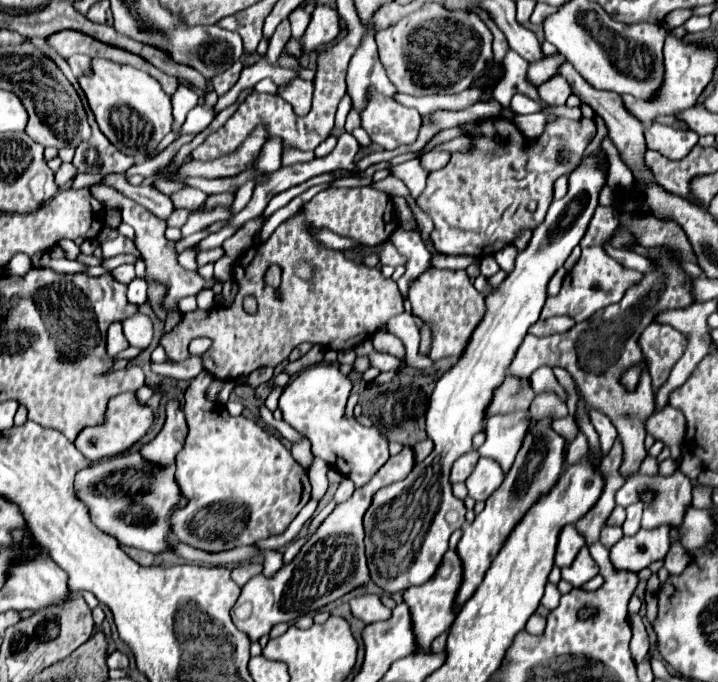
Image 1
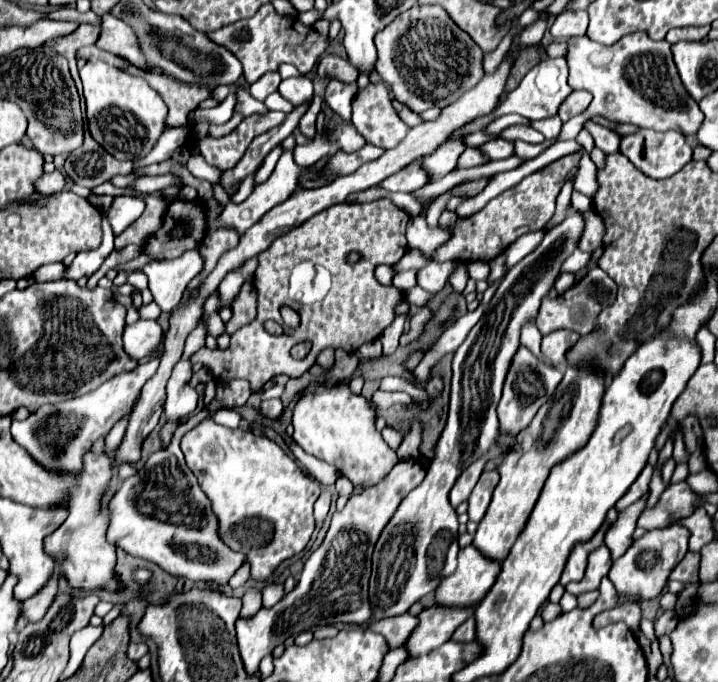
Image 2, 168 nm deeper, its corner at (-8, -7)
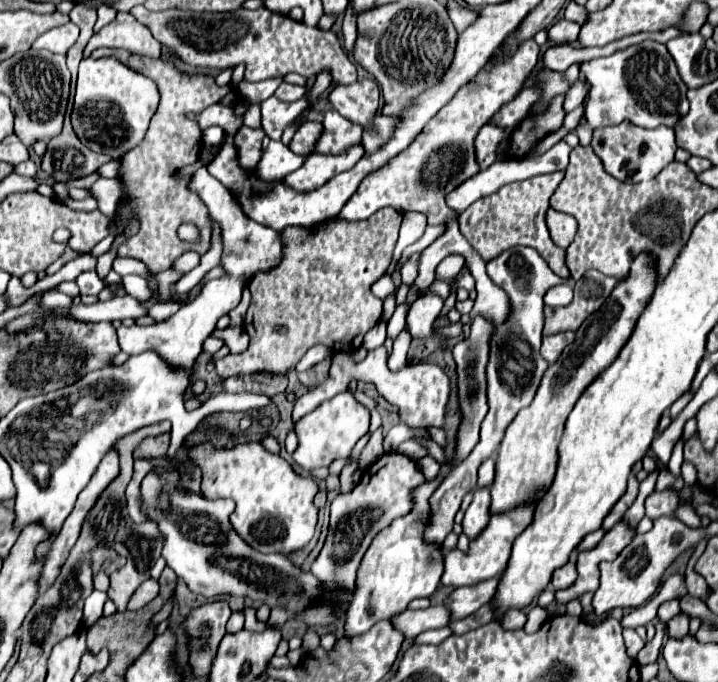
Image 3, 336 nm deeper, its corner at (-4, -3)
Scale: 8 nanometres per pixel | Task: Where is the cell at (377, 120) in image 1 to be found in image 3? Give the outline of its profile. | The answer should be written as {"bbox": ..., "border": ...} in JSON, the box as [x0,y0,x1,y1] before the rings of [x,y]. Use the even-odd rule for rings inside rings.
{"bbox":[328,79,380,131],"border":[[[376,79],[340,85],[330,91],[328,101],[342,117],[370,131],[374,129],[374,117],[380,111],[380,85],[376,85]]]}

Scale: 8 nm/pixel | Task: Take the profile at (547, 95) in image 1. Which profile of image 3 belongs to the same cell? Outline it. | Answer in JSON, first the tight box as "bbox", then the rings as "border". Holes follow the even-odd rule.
{"bbox":[564,81,588,113],"border":[[[576,81],[576,83],[572,85],[572,89],[568,91],[566,99],[564,99],[564,111],[570,113],[572,109],[580,107],[582,101],[584,101],[584,97],[586,97],[586,91],[588,91],[588,87],[586,87],[582,81]]]}

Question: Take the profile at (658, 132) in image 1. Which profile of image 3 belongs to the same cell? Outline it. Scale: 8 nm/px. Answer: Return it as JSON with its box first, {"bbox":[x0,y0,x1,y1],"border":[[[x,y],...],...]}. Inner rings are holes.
{"bbox":[592,123,676,183],"border":[[[620,123],[616,127],[594,129],[592,147],[596,155],[602,159],[606,171],[624,183],[640,183],[656,177],[668,163],[674,161],[676,153],[676,137],[670,127],[636,127],[634,123]]]}

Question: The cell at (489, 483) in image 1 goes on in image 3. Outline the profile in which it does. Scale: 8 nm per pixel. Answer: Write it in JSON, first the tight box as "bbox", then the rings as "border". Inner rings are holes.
{"bbox":[462,487,490,539],"border":[[[478,487],[462,519],[462,529],[468,535],[468,539],[474,539],[488,525],[488,505],[490,505],[488,487]]]}

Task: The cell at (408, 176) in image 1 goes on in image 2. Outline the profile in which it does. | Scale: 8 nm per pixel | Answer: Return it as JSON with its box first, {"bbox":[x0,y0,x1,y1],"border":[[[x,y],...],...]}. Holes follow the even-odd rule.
{"bbox":[424,137,466,179],"border":[[[458,137],[458,139],[450,139],[446,141],[444,145],[440,145],[428,159],[424,159],[424,167],[430,175],[430,179],[440,179],[444,177],[446,173],[450,173],[454,167],[456,167],[456,161],[458,157],[462,155],[462,151],[466,149],[466,143],[464,143],[464,137]]]}

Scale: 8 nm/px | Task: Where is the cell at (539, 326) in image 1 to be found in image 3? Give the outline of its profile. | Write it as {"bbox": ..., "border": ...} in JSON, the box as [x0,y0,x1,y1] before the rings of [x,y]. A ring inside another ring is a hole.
{"bbox":[540,331,574,363],"border":[[[564,331],[564,333],[556,333],[556,335],[548,335],[542,339],[542,347],[540,347],[540,355],[548,361],[554,363],[566,345],[570,345],[574,341],[574,331]]]}

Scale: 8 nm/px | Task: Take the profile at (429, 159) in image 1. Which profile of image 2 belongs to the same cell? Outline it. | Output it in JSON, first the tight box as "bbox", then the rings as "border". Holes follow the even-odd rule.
{"bbox":[458,147,490,167],"border":[[[468,147],[458,159],[458,167],[478,167],[478,165],[484,165],[488,161],[490,159],[478,147]]]}

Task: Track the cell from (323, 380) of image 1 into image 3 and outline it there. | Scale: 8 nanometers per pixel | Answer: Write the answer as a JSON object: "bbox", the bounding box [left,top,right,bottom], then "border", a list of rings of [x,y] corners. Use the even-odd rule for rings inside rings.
{"bbox":[292,391,370,471],"border":[[[348,391],[324,401],[312,413],[304,415],[294,423],[294,431],[298,435],[298,447],[292,453],[292,459],[304,469],[310,471],[314,467],[328,467],[334,459],[350,457],[354,445],[362,435],[368,433],[370,427],[370,411]]]}

